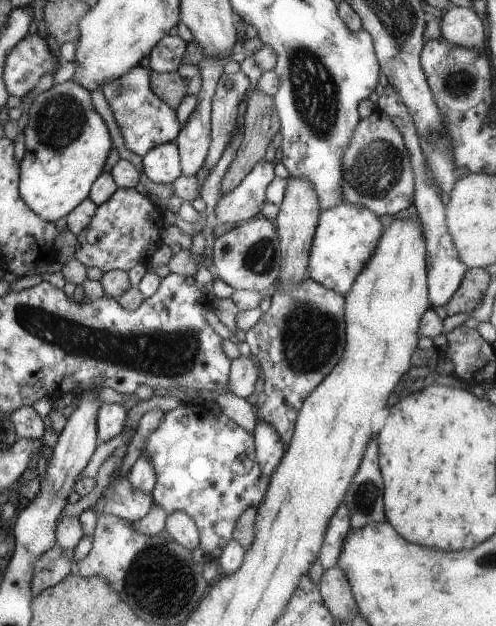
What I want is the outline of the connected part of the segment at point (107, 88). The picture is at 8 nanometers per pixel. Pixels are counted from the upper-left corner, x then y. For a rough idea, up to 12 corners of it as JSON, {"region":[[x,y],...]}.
{"region":[[134,66],[102,86],[128,152],[180,134],[176,112]]}

